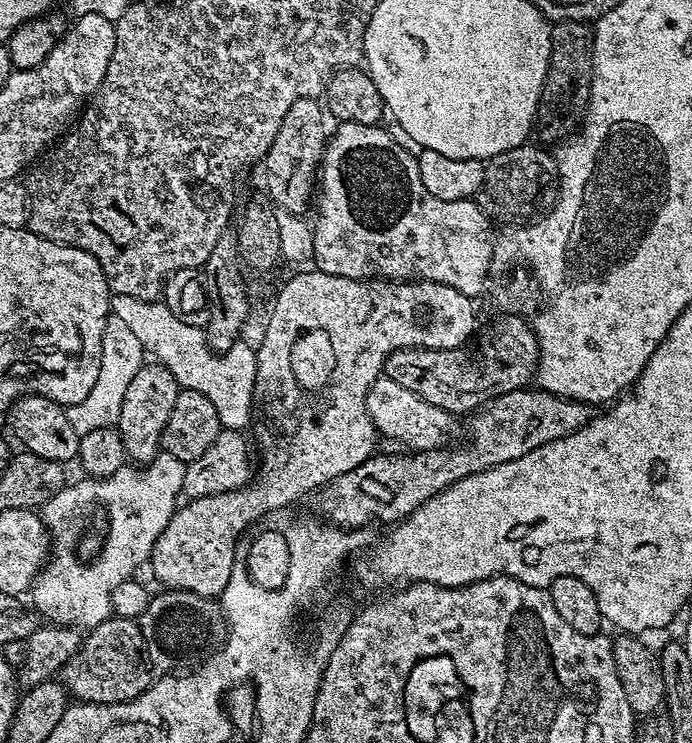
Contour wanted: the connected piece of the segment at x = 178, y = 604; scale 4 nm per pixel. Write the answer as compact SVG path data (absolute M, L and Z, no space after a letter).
M160 590L148 601L148 608L140 616L126 618L113 615L111 620L102 622L91 629L81 639L80 648L66 662L66 666L58 673L59 679L67 688L69 697L89 704L121 704L140 696L163 676L173 675L176 668L176 651L184 648L180 660L184 666L199 666L209 658L215 657L228 641L228 623L219 599L194 594L186 590Z

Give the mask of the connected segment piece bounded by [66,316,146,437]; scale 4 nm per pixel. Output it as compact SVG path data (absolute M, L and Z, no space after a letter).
M116 316L108 321L102 338L102 366L98 370L98 382L94 382L94 390L82 398L82 402L67 405L66 411L70 418L70 426L80 437L90 434L92 430L110 428L120 423L122 398L126 398L126 389L130 386L134 374L144 367L146 353L138 337Z

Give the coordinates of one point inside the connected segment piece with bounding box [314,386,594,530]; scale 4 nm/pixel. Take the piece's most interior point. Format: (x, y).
(385, 488)

